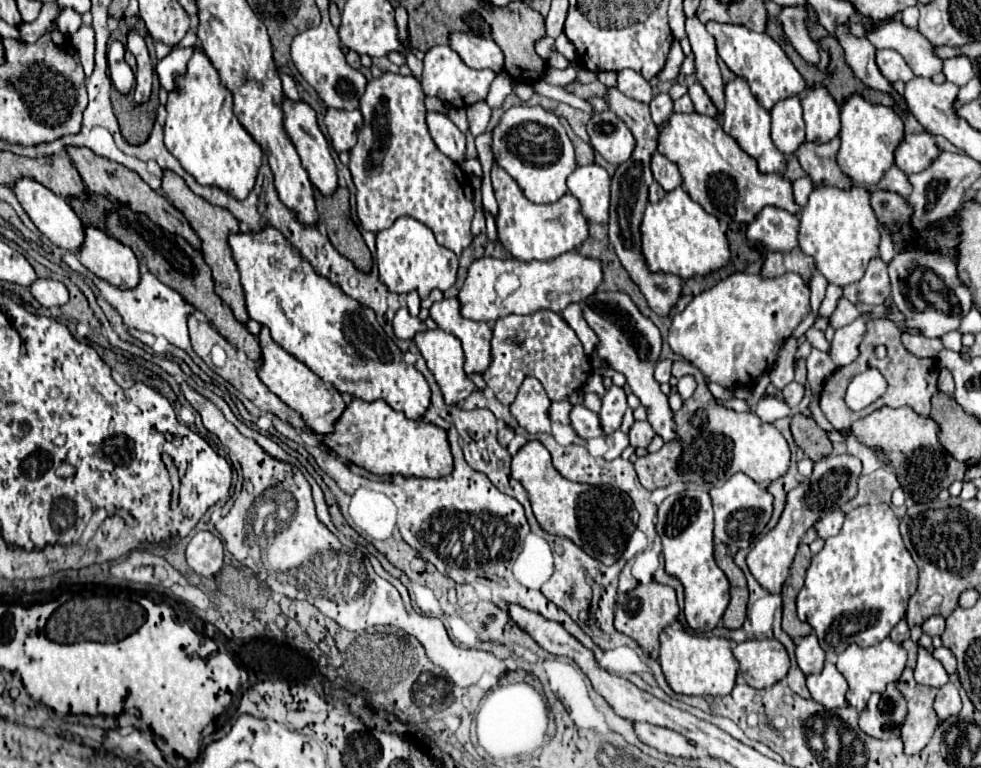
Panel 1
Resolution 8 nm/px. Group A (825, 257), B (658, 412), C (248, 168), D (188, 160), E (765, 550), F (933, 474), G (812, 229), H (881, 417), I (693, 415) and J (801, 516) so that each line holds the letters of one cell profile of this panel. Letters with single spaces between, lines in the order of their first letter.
A G
B
C D
E J
F H
I

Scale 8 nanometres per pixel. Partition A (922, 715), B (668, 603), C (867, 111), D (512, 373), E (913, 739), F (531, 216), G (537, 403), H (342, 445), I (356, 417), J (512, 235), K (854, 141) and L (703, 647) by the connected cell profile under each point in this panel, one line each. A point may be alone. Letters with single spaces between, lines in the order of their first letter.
A E
B
C K
D
F J
G
H I
L

